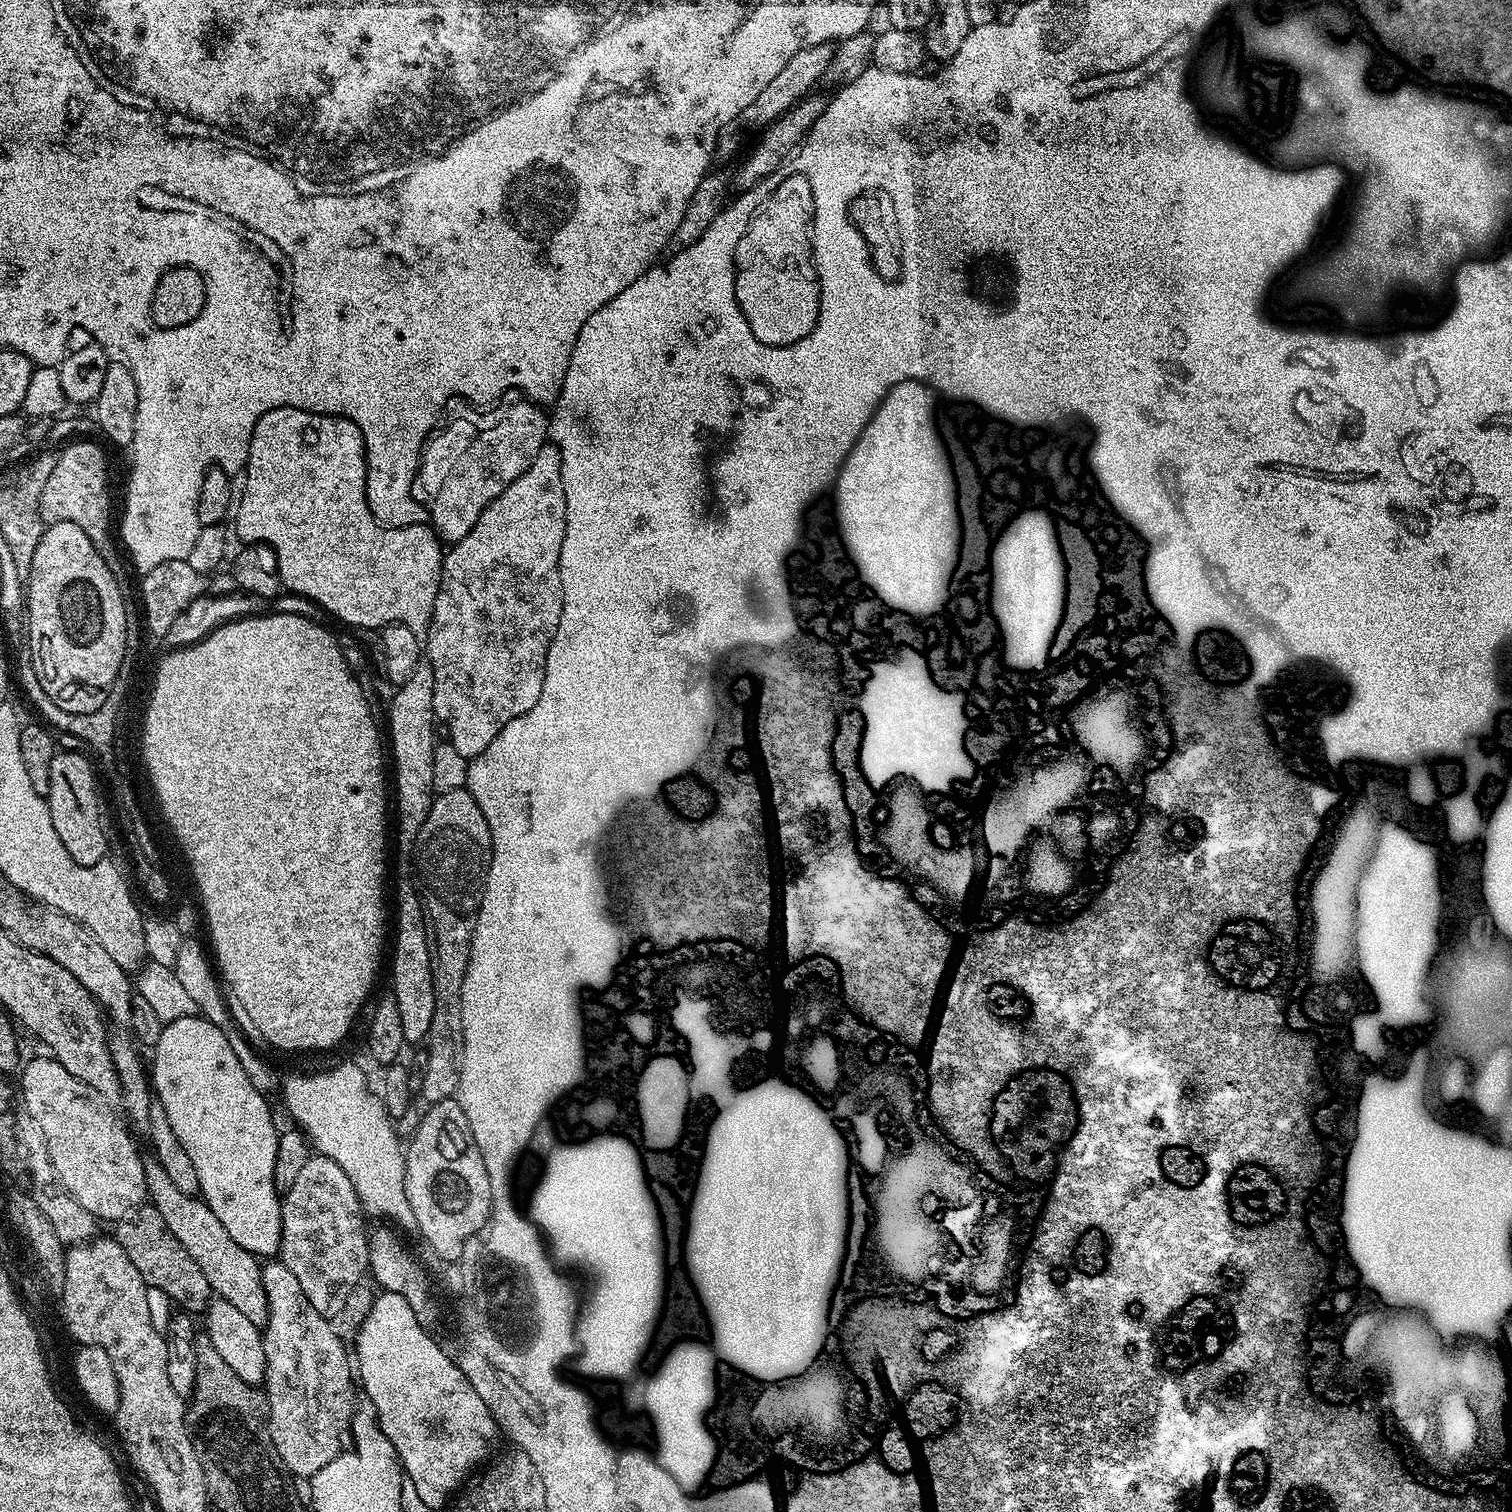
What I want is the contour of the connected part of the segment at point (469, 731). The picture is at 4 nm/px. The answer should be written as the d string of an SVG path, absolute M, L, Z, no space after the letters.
M548 442L527 470L482 510L478 522L474 522L474 530L443 553L440 589L438 598L434 598L432 621L426 633L426 662L434 670L437 721L448 731L448 743L469 762L502 734L506 722L522 718L542 698L546 654L562 618L560 555L565 534L562 458L555 444Z

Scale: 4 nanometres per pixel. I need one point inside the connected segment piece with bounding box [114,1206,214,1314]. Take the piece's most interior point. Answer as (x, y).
(155, 1255)

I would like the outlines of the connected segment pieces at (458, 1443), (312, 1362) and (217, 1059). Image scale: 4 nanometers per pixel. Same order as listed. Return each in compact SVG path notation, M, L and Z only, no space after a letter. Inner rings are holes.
M381 1291L379 1295L356 1332L354 1364L358 1369L358 1380L363 1395L374 1402L380 1429L384 1431L386 1438L390 1438L400 1457L400 1466L407 1483L418 1490L418 1498L422 1498L426 1506L440 1510L477 1471L476 1464L483 1465L493 1455L492 1443L498 1437L496 1420L490 1414L486 1402L478 1398L478 1390L470 1386L459 1363L455 1359L451 1360L436 1345L435 1338L428 1333L431 1331L421 1324L414 1310L410 1310L410 1302L406 1302L402 1294Z
M269 1259L261 1267L260 1273L268 1303L268 1320L262 1329L266 1350L266 1374L262 1391L268 1398L270 1438L274 1442L274 1450L278 1450L278 1458L282 1458L284 1468L289 1474L293 1477L311 1478L318 1474L318 1470L322 1470L322 1466L338 1458L349 1443L352 1415L356 1413L358 1399L354 1364L350 1359L349 1349L348 1352L344 1349L339 1334L332 1329L333 1321L314 1310L302 1292L301 1283L294 1278L293 1271L288 1270L281 1259Z
M197 1014L178 1018L163 1025L161 1036L151 1049L150 1085L155 1103L166 1110L170 1130L194 1162L198 1174L199 1195L214 1210L218 1222L226 1226L226 1234L257 1258L272 1258L280 1251L282 1238L282 1196L274 1182L274 1158L278 1154L278 1127L272 1117L265 1093L259 1092L250 1082L242 1062L234 1054L226 1034L209 1020Z

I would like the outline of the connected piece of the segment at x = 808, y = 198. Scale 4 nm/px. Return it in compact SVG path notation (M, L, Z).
M799 174L791 175L786 177L785 180L781 179L777 183L776 189L756 208L756 213L750 218L750 222L736 247L736 297L738 298L738 306L742 310L746 322L750 322L750 330L754 330L754 338L758 342L769 344L775 348L785 348L802 338L806 338L806 334L810 334L810 330L814 330L814 326L820 317L820 277L816 275L816 266L812 254L812 219L814 218L812 191L808 181L803 176Z

